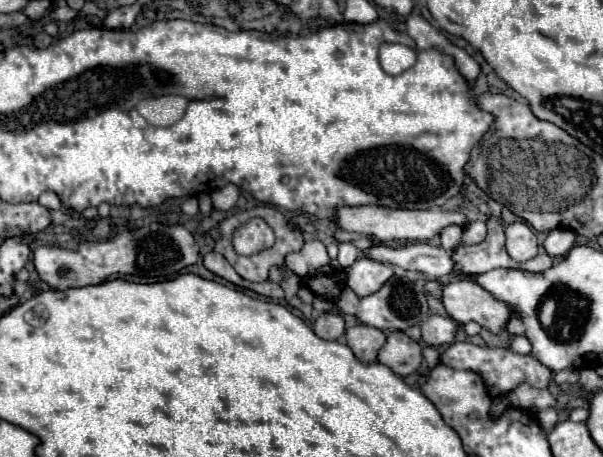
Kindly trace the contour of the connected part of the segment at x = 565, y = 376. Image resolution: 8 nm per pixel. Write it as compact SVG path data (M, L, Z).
M568 368L560 372L555 373L554 381L557 385L562 385L565 383L575 385L578 380L578 370L573 368Z

